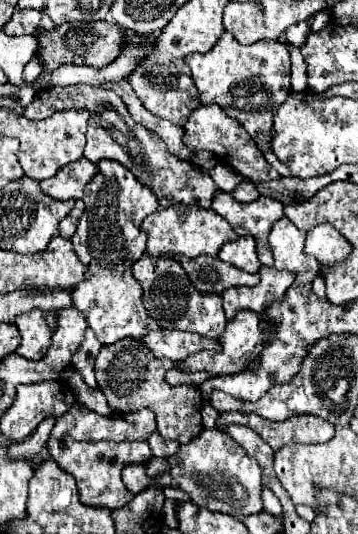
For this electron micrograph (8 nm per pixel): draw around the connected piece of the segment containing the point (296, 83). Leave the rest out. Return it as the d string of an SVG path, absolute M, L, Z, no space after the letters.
M284 42L290 51L291 60L291 88L293 92L306 91L307 84L307 64L300 54L300 50L288 42Z

